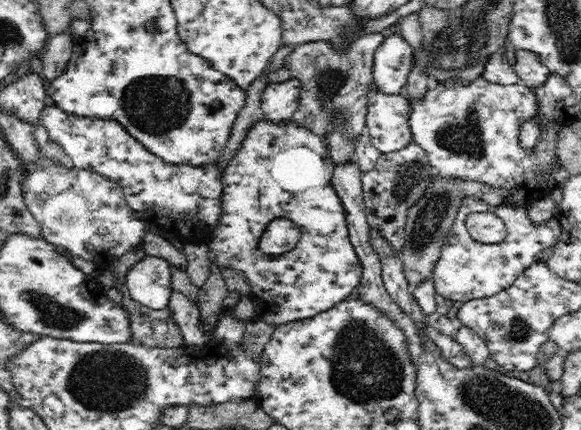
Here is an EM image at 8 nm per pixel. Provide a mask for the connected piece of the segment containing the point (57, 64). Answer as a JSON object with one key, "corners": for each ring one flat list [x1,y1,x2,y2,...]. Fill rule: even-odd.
{"corners":[[58,34,49,37,49,43,44,45,45,54,42,57,42,76,47,82,52,82,56,77,67,71,73,53,73,42,68,34]]}

